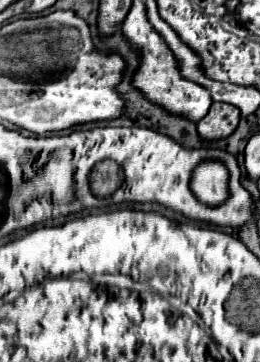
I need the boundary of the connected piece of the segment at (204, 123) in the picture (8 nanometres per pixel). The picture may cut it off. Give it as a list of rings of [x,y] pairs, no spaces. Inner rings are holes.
[[[216,102],[210,106],[210,112],[196,124],[196,128],[202,140],[214,142],[230,136],[236,130],[238,122],[238,110],[234,110],[234,106],[224,106]]]

